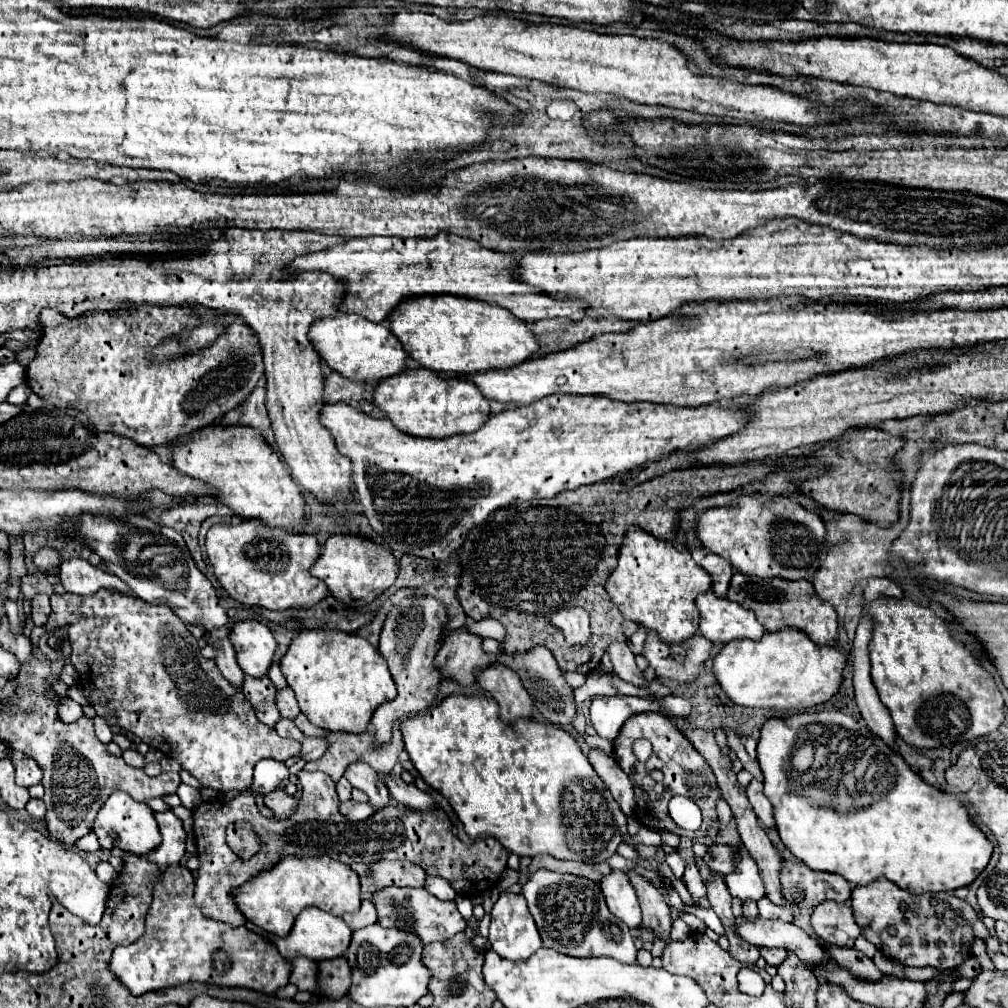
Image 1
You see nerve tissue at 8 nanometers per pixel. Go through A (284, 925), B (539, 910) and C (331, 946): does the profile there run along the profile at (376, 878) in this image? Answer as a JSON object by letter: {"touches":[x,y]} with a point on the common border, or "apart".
{"A":{"touches":[359,887]},"B":"apart","C":"apart"}

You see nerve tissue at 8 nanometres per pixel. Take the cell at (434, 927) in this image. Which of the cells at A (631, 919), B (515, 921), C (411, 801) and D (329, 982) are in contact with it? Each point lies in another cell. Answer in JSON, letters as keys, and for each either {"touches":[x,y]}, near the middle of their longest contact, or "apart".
{"A":"apart","B":"apart","C":"apart","D":"apart"}

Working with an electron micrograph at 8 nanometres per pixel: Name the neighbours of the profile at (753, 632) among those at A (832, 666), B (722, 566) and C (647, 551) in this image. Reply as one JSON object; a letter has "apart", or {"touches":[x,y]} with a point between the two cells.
{"A":{"touches":[745,638]},"B":{"touches":[717,594]},"C":{"touches":[697,608]}}

